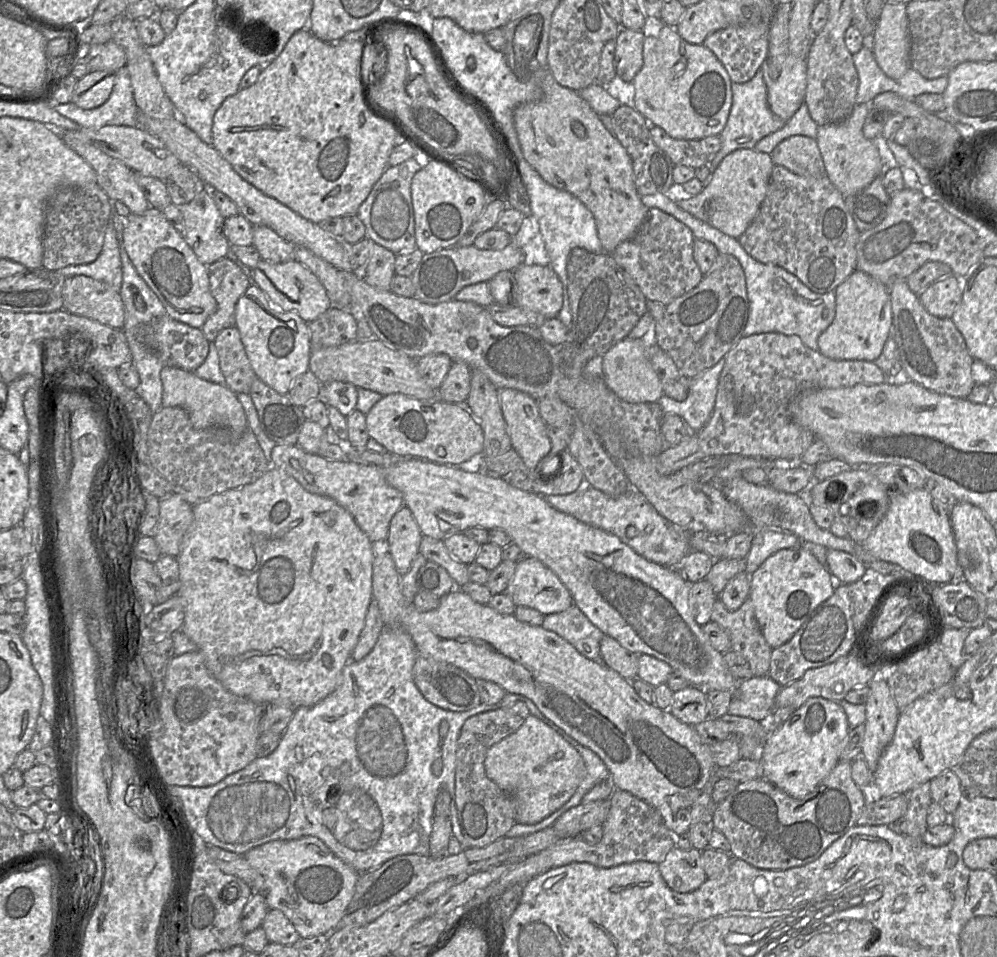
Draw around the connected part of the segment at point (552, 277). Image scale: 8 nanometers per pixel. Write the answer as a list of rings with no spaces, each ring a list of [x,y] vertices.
[[[520,264],[513,270],[517,283],[514,305],[553,318],[562,303],[562,283],[550,265]]]

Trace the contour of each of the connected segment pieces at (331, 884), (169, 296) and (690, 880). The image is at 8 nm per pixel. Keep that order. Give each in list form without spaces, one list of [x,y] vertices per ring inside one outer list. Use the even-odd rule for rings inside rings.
[[[315,836],[293,840],[273,840],[239,855],[244,855],[250,866],[256,871],[253,893],[261,894],[269,909],[282,911],[301,938],[328,935],[337,928],[351,902],[360,875]]]
[[[149,207],[144,213],[130,215],[126,220],[121,244],[138,274],[162,302],[166,315],[173,320],[201,329],[208,317],[216,311],[217,303],[210,292],[208,268],[202,264],[190,246],[171,223],[159,211]]]
[[[671,849],[658,864],[662,878],[668,887],[679,893],[698,889],[707,879],[702,866],[701,851],[694,849]]]

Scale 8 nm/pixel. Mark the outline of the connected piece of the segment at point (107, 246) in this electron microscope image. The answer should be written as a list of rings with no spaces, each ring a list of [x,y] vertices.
[[[110,219],[104,236],[102,250],[99,256],[89,264],[72,265],[56,270],[65,278],[86,276],[104,282],[116,291],[122,285],[122,265],[119,250],[119,240],[113,221]]]

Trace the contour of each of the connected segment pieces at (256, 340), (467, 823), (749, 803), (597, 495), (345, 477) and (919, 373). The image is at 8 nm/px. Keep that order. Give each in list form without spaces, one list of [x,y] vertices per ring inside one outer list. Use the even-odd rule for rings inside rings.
[[[251,283],[236,304],[235,327],[257,378],[277,393],[288,395],[293,381],[309,370],[308,323],[296,313],[276,307],[258,286]]]
[[[517,701],[511,707],[474,715],[462,725],[456,750],[455,803],[461,833],[469,848],[484,847],[505,837],[517,822],[512,798],[487,776],[484,761],[487,750],[515,733],[529,715],[527,705]]]
[[[840,761],[811,793],[803,798],[793,798],[766,779],[740,782],[725,799],[717,803],[711,826],[728,840],[729,854],[753,867],[786,870],[803,866],[816,860],[834,841],[856,825],[870,794],[865,794],[852,779],[851,762]]]
[[[584,477],[576,491],[565,495],[548,495],[544,496],[544,498],[553,508],[569,514],[585,524],[616,535],[637,554],[651,562],[668,567],[678,567],[684,556],[691,551],[689,535],[694,532],[686,531],[661,516],[646,497],[629,481],[628,490],[618,497],[610,497],[592,487]]]
[[[284,444],[275,445],[271,461],[272,467],[291,475],[308,492],[329,497],[345,508],[373,544],[387,539],[393,516],[404,506],[401,492],[386,481],[382,467],[353,461],[333,461],[319,454],[307,453],[298,445]]]
[[[896,279],[888,288],[892,307],[893,338],[895,340],[902,369],[911,381],[942,395],[967,398],[975,383],[971,375],[973,358],[965,341],[950,318],[931,315],[921,304],[916,293],[908,287],[906,279]]]

